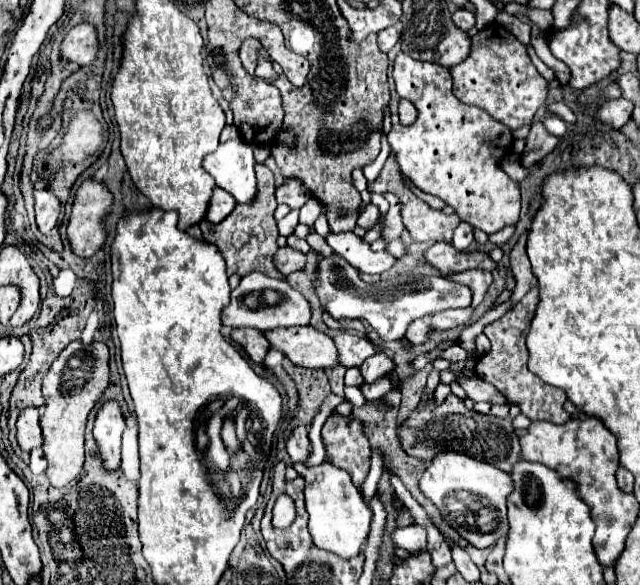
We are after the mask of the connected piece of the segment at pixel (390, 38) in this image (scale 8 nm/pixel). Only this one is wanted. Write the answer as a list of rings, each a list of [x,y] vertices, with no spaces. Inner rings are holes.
[[[393,26],[393,28],[377,34],[377,36],[379,36],[379,50],[381,50],[381,52],[389,52],[389,50],[397,44],[397,40],[399,40],[401,34],[399,34],[397,26]]]

